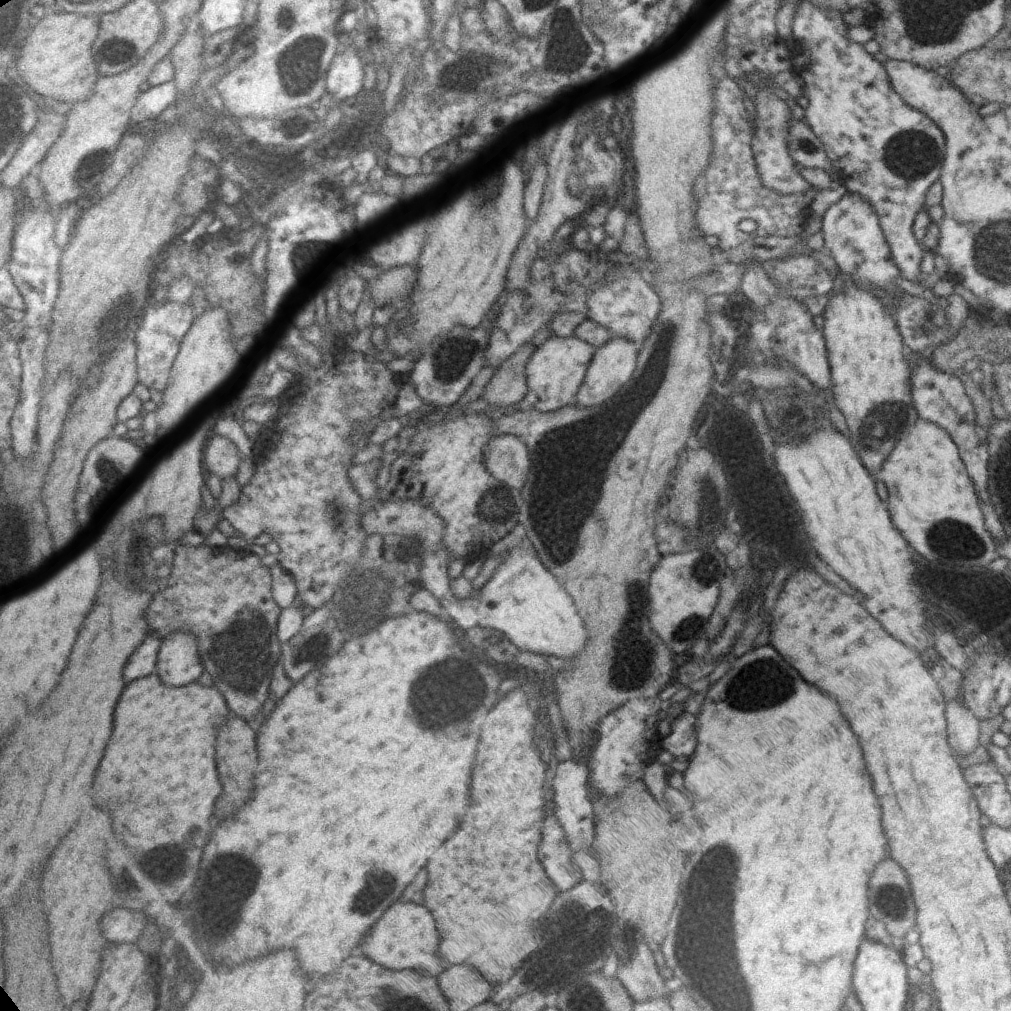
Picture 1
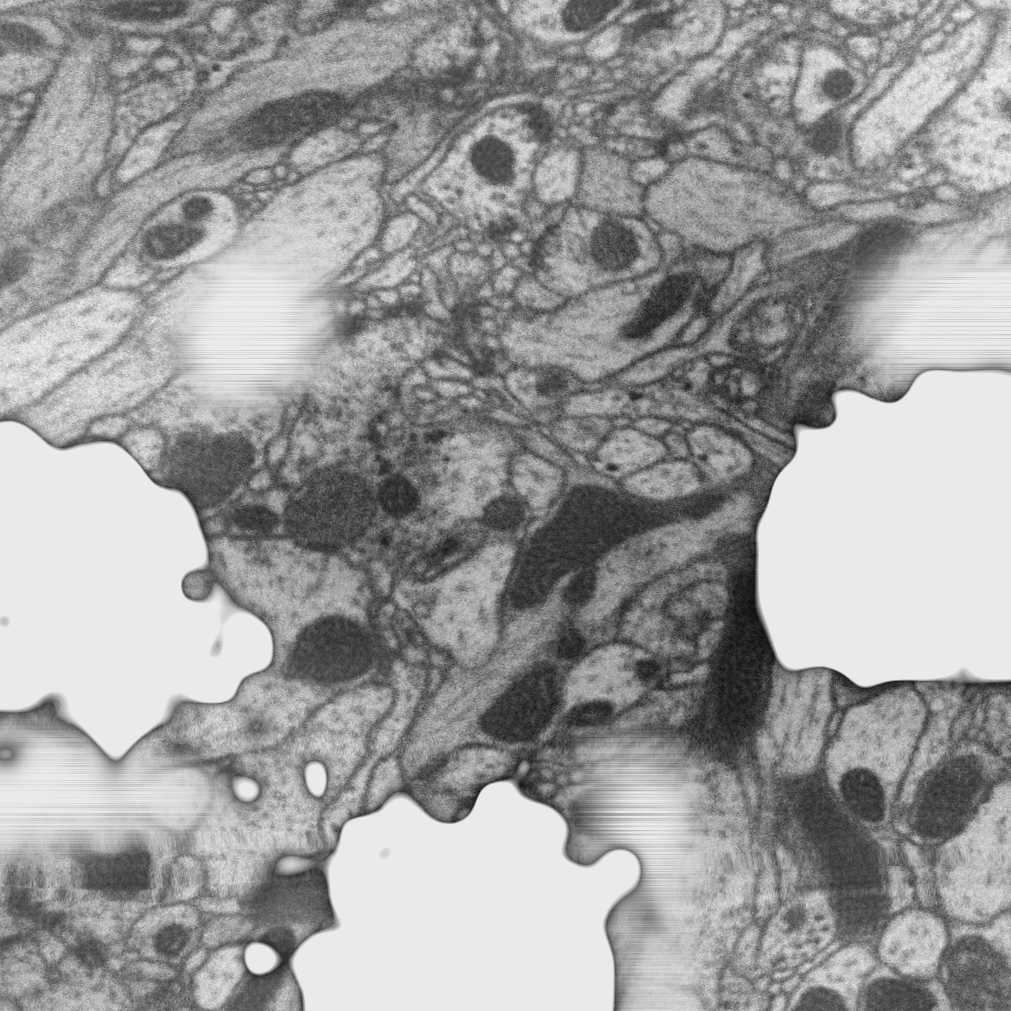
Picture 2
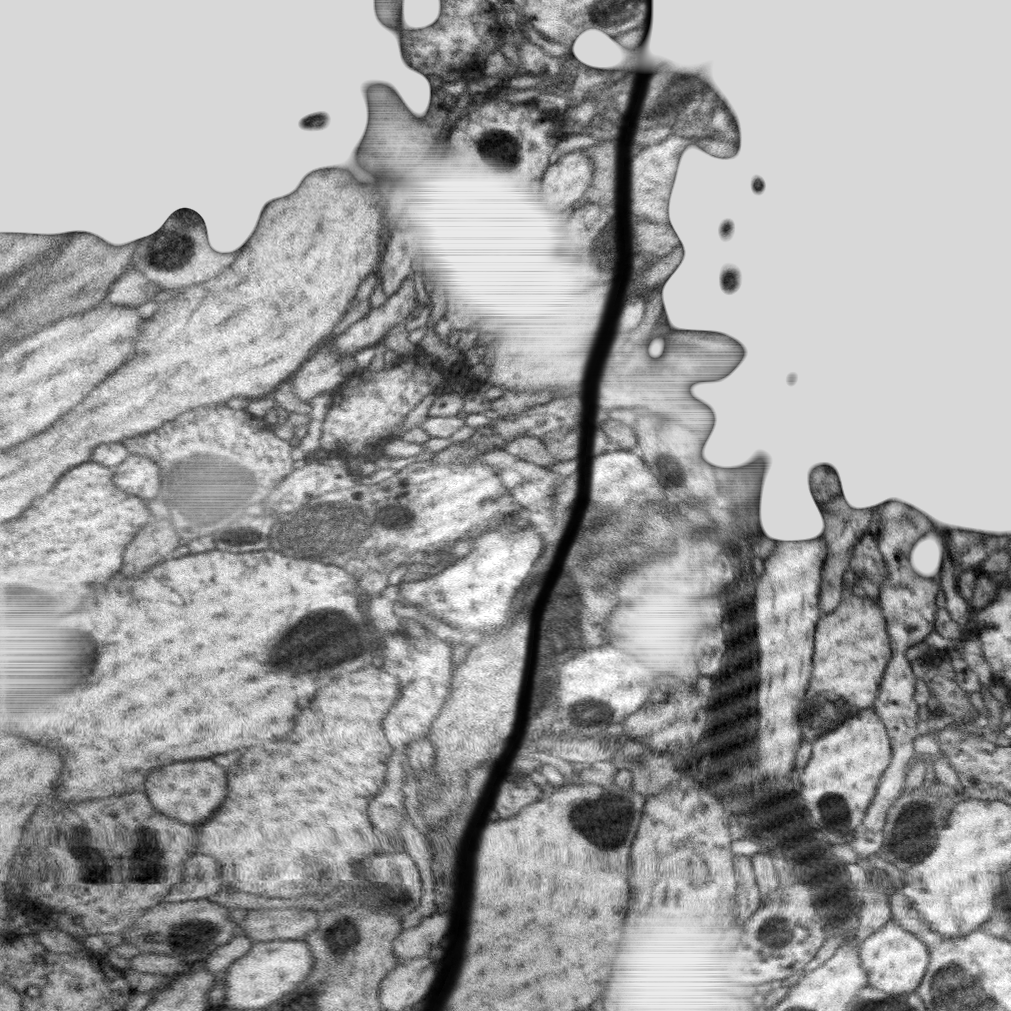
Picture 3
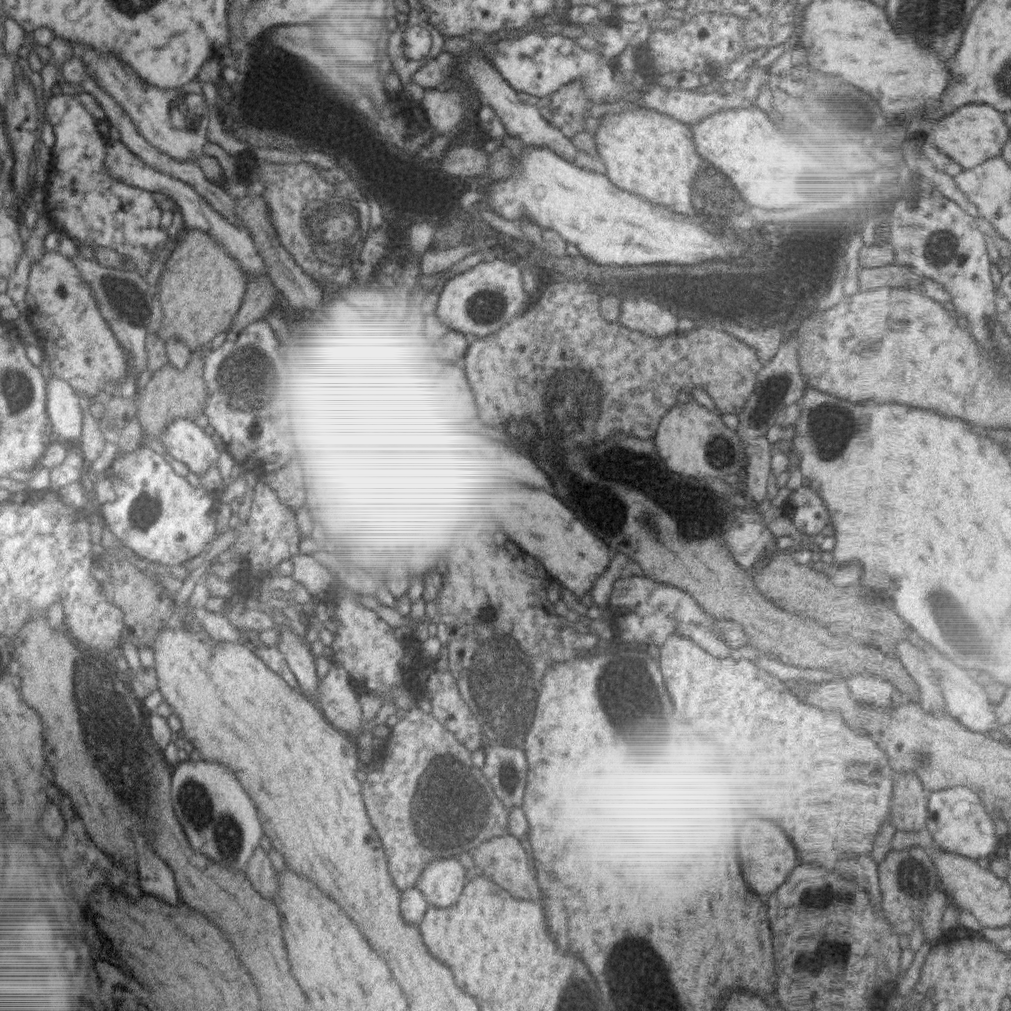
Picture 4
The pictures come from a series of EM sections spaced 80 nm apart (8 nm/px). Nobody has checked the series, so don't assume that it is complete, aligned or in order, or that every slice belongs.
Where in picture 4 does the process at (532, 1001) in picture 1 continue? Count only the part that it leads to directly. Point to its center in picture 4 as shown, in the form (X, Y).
(908, 811)

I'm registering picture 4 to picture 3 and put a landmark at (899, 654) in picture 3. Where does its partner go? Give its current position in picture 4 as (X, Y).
(643, 92)

